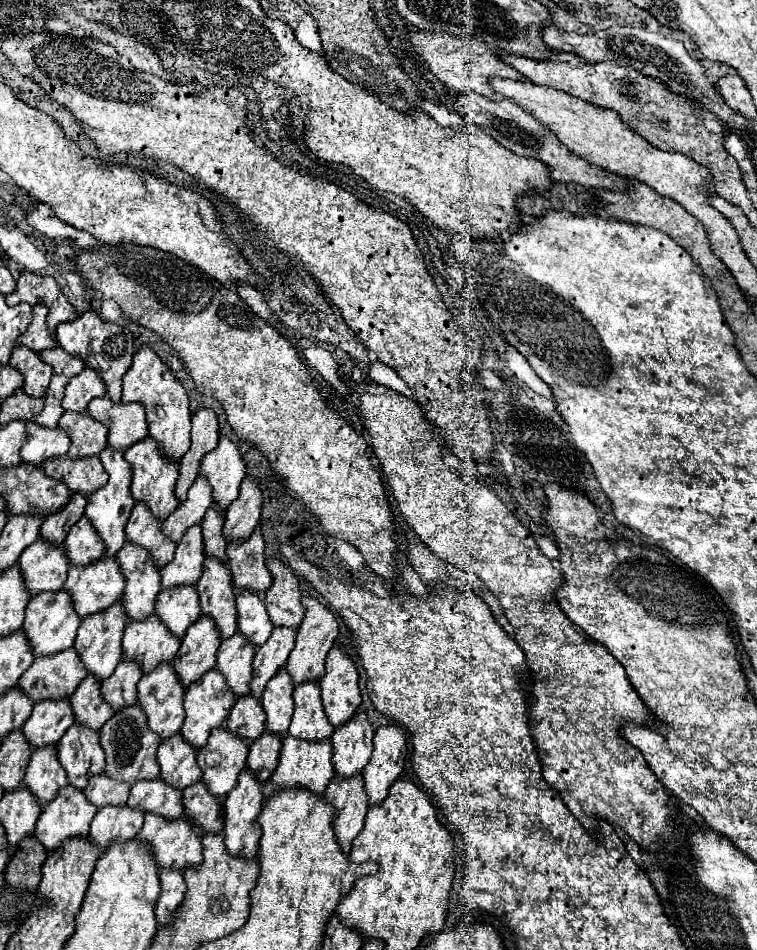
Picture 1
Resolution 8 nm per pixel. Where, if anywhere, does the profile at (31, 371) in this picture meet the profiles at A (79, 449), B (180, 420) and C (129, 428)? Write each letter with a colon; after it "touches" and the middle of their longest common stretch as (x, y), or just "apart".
A: apart
B: apart
C: apart

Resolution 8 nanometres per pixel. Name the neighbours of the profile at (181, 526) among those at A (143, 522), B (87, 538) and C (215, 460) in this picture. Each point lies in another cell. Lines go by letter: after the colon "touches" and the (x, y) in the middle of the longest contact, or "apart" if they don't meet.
A: touches (165, 535)
B: apart
C: touches (209, 486)

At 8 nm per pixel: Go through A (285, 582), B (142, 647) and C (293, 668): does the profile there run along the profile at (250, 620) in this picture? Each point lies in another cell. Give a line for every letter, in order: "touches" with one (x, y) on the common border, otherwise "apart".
A: touches (267, 611)
B: apart
C: apart

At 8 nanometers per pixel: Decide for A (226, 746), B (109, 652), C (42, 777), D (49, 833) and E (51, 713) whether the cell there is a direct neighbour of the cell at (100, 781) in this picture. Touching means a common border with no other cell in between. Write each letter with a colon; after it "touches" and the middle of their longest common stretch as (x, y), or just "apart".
A: apart
B: apart
C: apart
D: touches (89, 800)
E: apart

